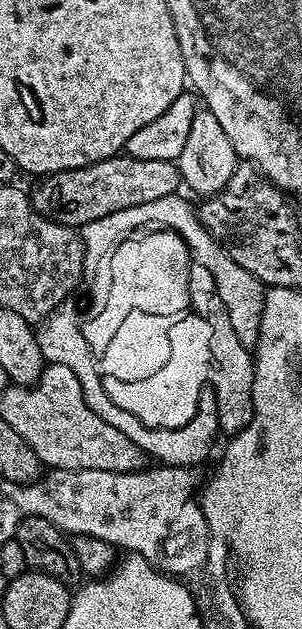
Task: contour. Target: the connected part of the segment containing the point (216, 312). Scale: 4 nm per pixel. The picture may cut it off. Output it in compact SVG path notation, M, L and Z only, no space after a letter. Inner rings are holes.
M196 277L191 283L200 296L198 311L203 318L212 322L211 335L215 335L215 371L211 371L211 379L215 379L215 387L210 394L215 399L215 419L224 431L224 436L230 437L245 430L255 416L255 361L248 344L246 347L242 337L235 332L235 327L231 324L234 323L232 316L228 315L221 297L215 291L215 282L209 277Z

